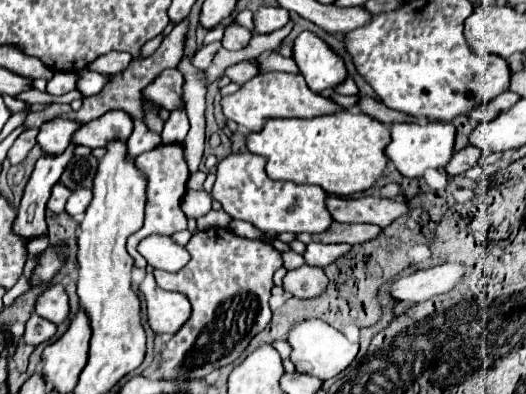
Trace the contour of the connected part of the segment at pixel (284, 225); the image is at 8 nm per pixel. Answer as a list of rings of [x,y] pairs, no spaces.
[[[248,152],[228,154],[216,166],[216,182],[212,196],[222,204],[222,208],[234,218],[254,224],[266,234],[282,232],[322,232],[334,222],[330,210],[326,210],[326,190],[320,186],[298,186],[292,182],[276,182],[266,174],[266,158]]]

